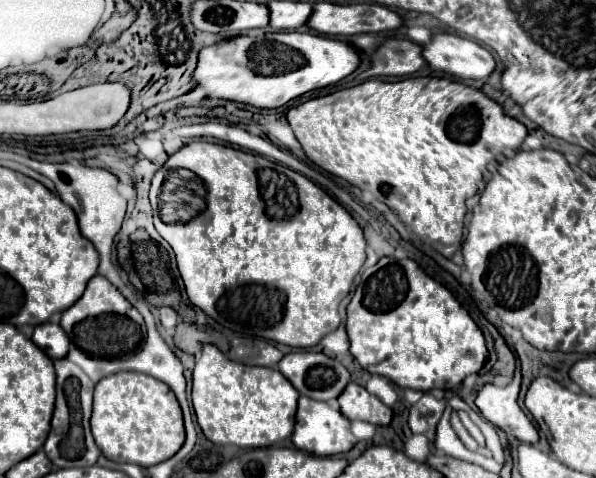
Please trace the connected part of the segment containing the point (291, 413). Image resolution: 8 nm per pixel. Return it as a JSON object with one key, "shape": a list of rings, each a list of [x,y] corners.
{"shape":[[[205,345],[193,371],[193,409],[205,437],[217,445],[268,447],[293,433],[299,393],[277,371],[247,367],[225,357],[215,345]]]}

